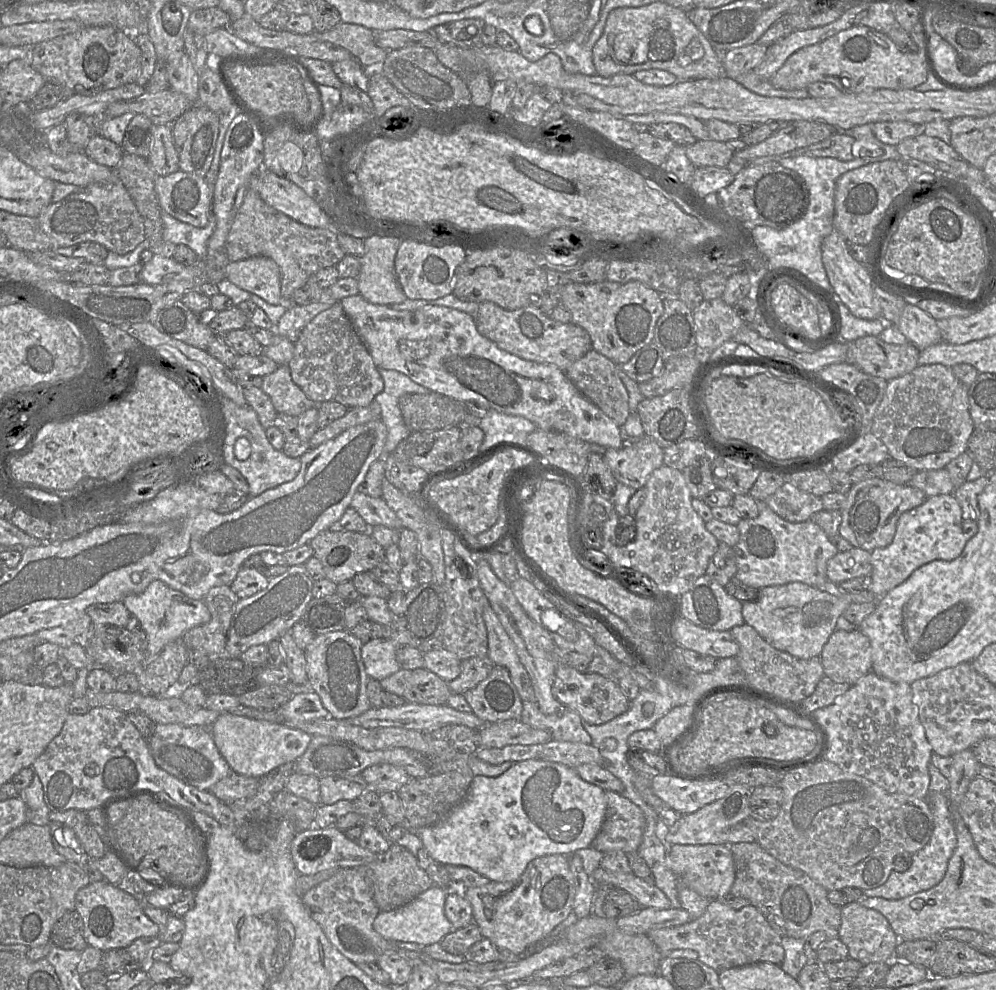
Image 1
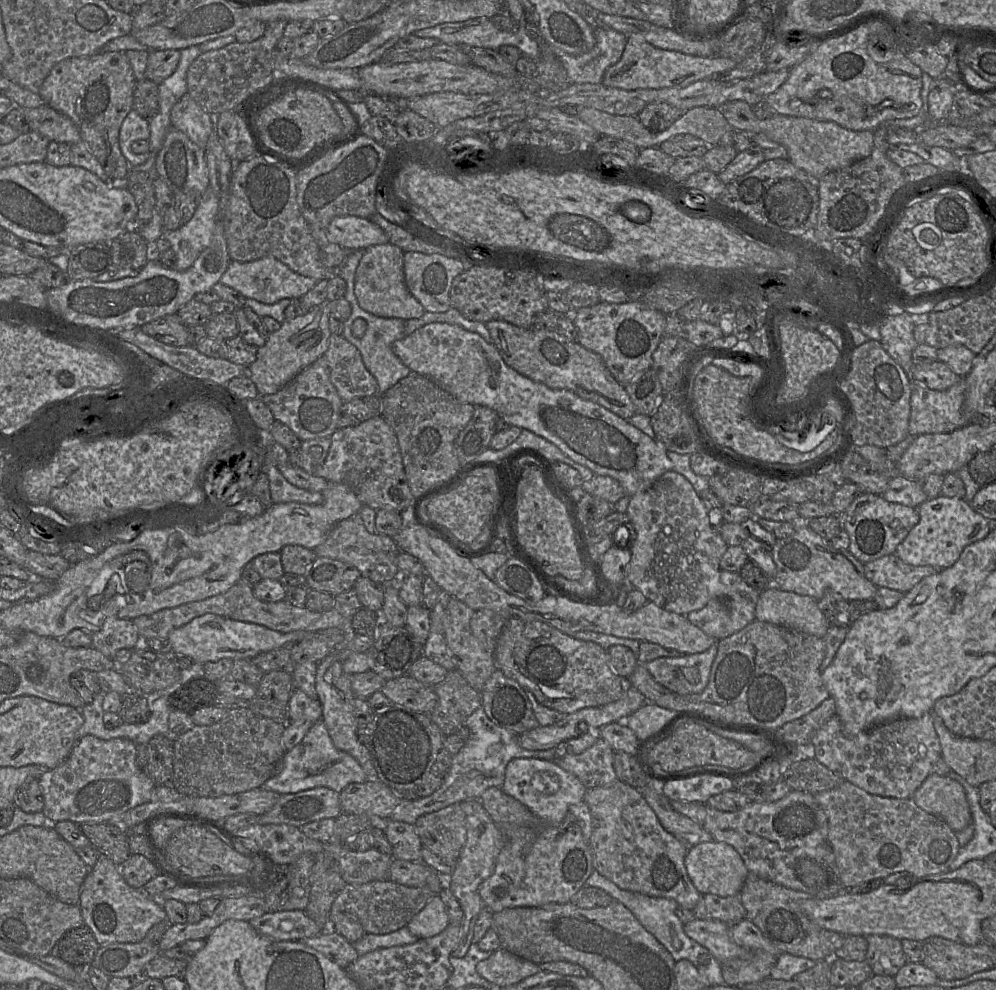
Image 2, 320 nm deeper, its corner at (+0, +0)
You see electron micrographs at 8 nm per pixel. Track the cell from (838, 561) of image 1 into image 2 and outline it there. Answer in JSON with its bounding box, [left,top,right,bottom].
[864,554,942,593]

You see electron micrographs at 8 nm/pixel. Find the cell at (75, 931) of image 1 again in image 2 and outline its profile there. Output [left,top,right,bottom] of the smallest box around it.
[57,924,100,967]

